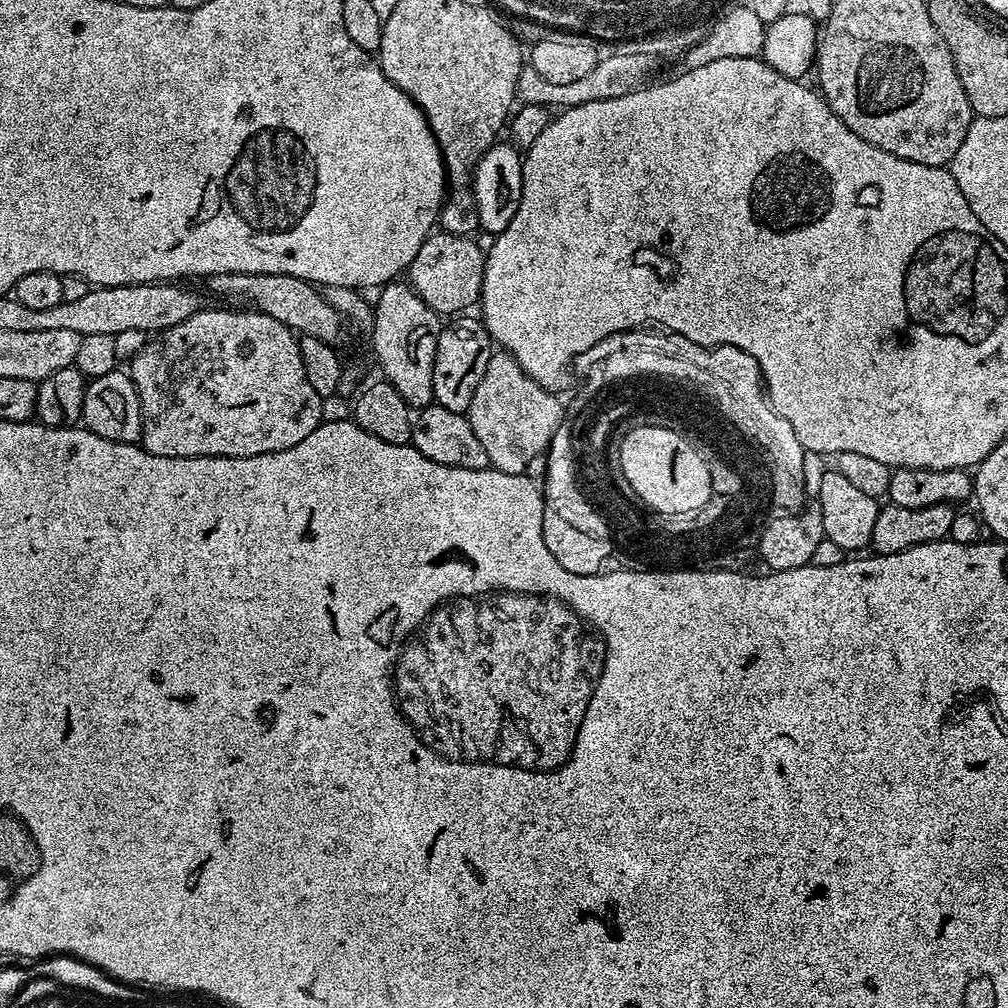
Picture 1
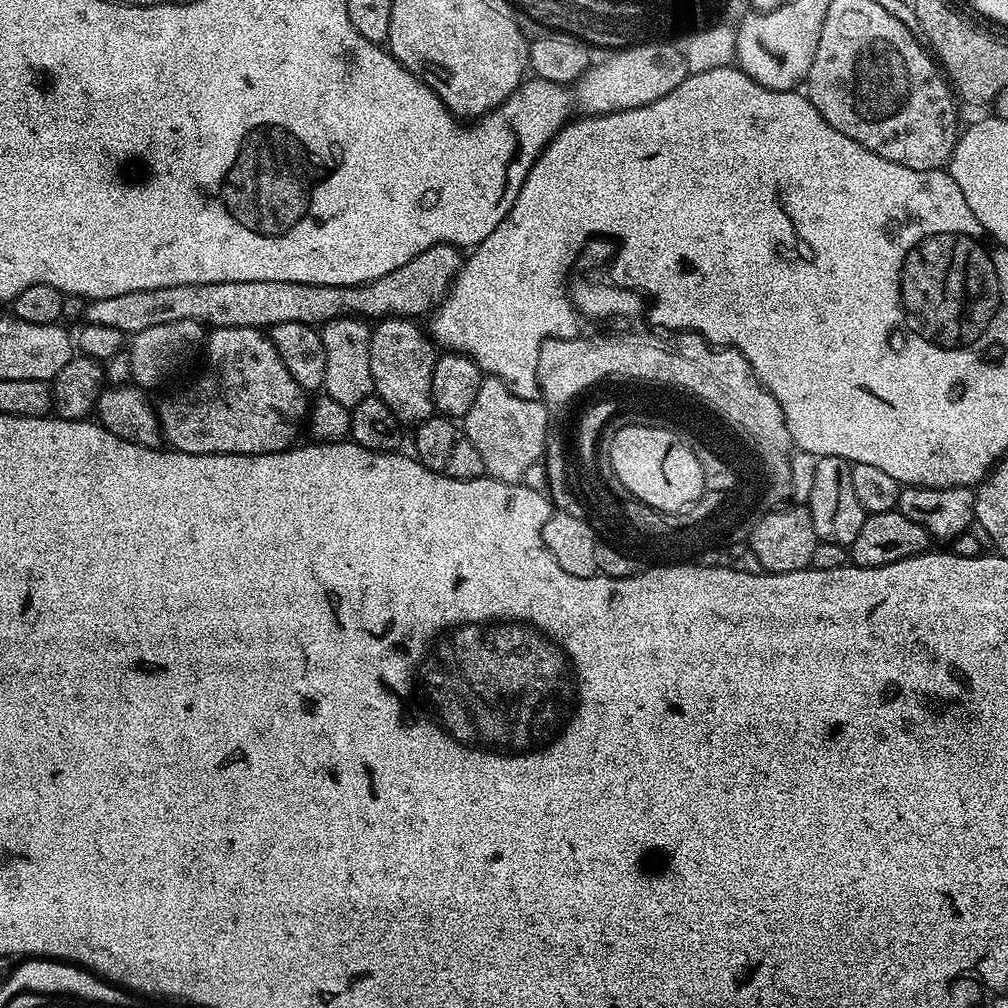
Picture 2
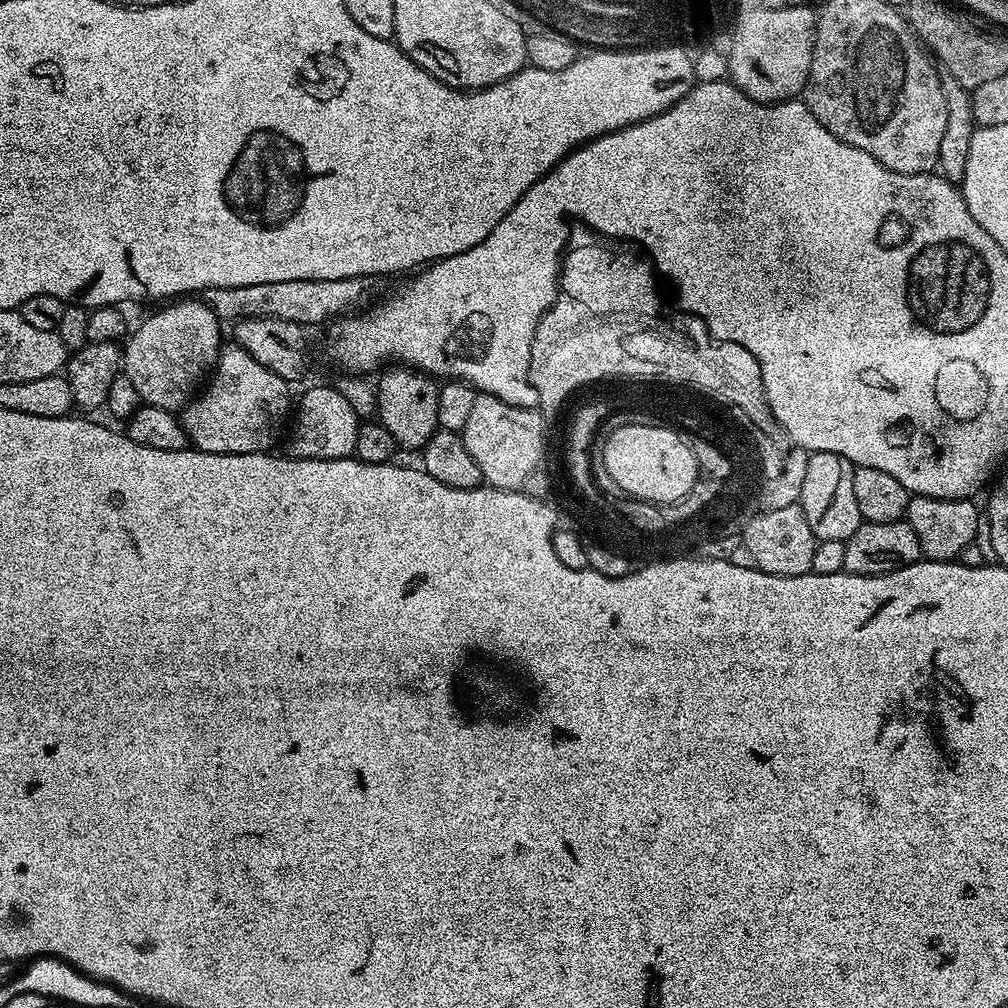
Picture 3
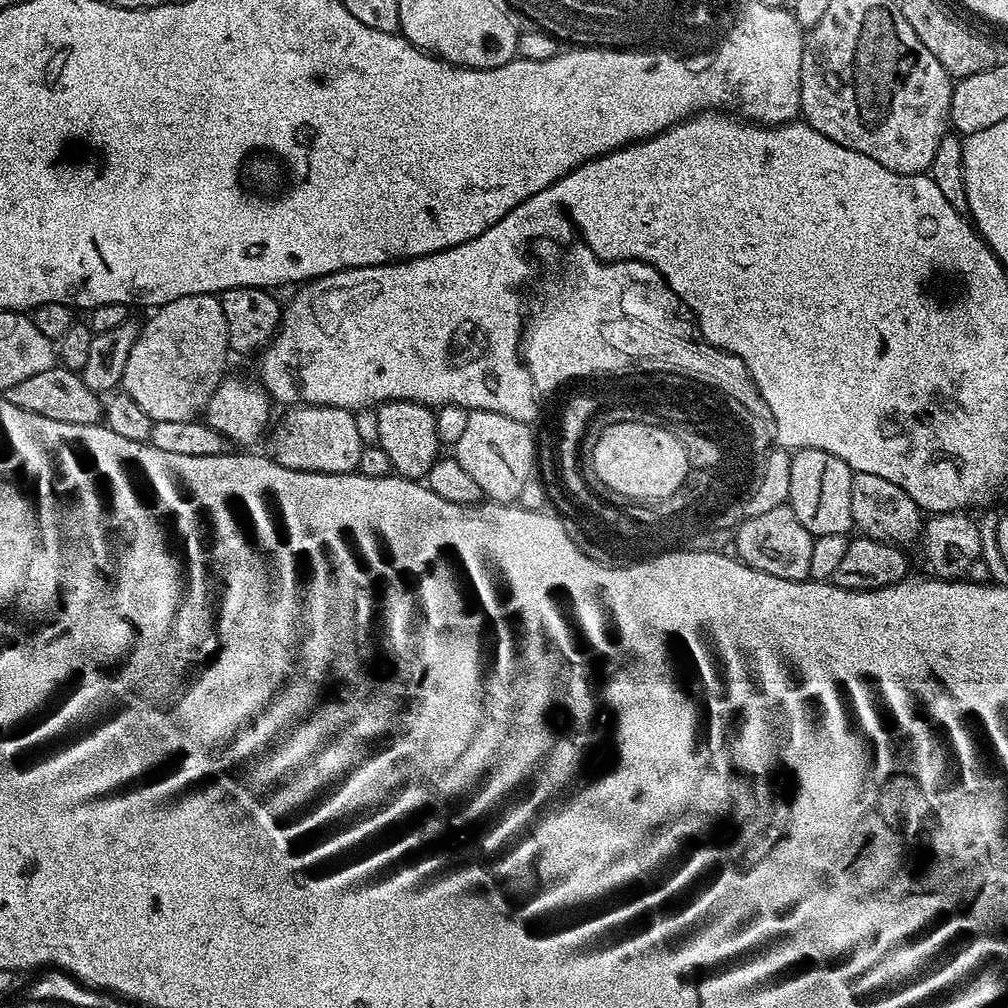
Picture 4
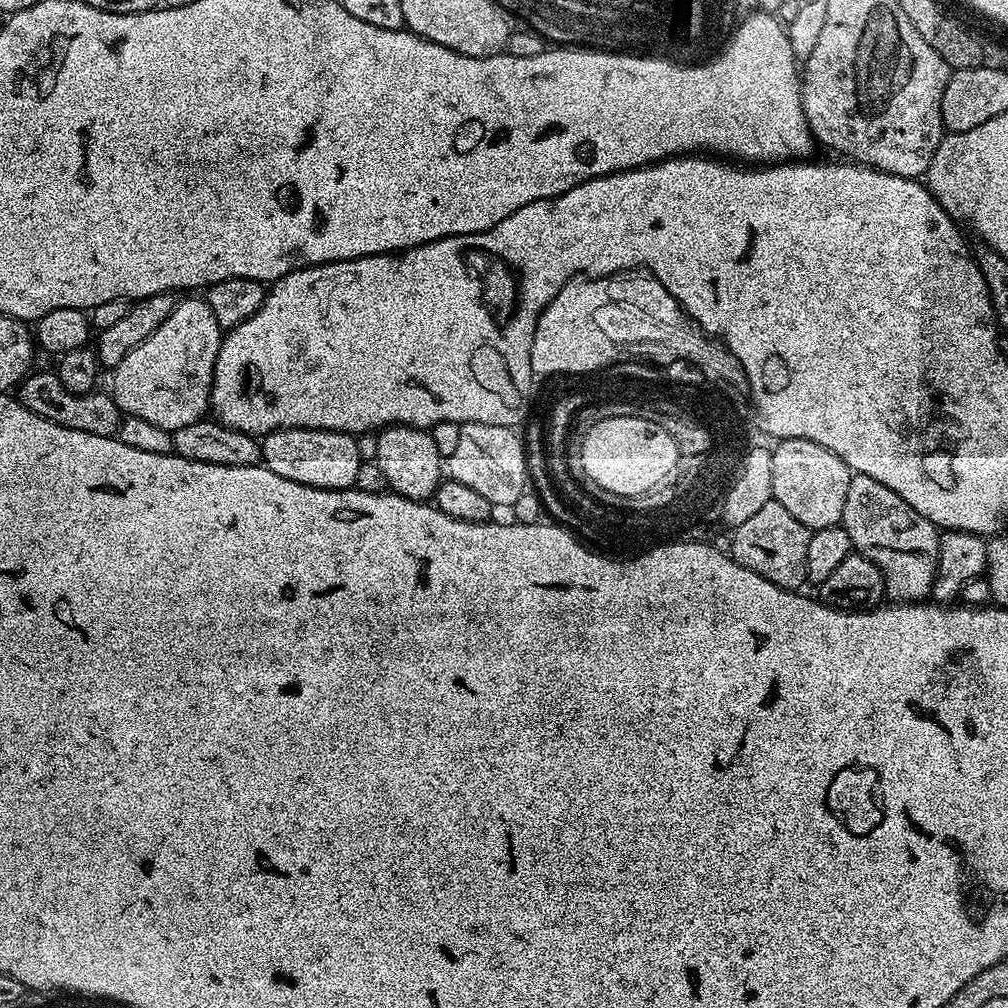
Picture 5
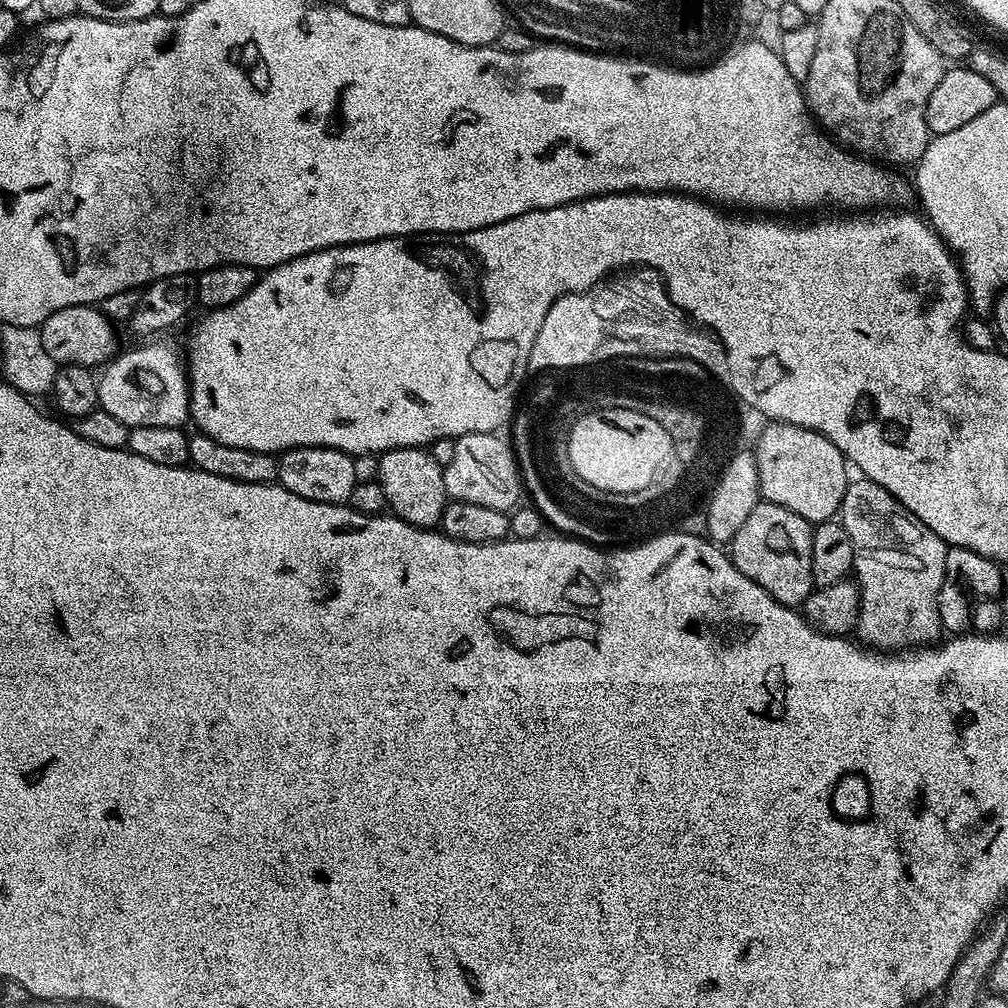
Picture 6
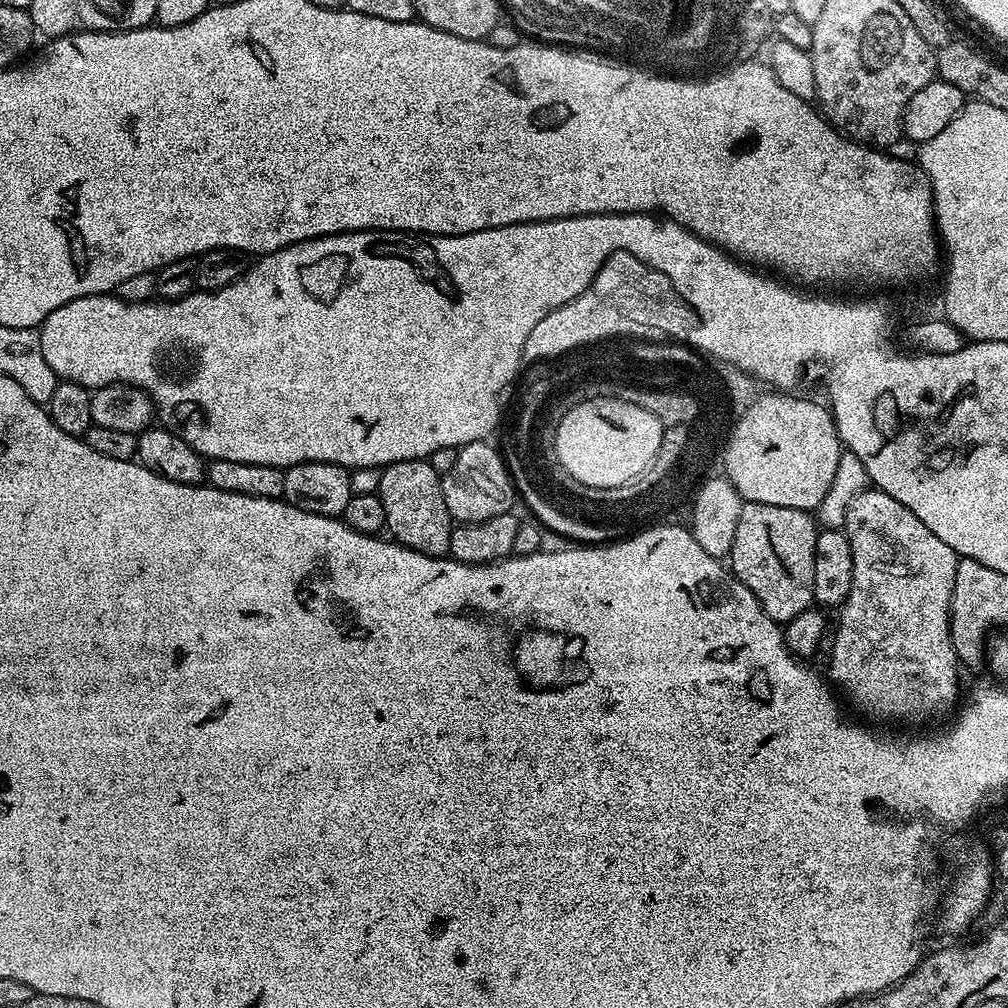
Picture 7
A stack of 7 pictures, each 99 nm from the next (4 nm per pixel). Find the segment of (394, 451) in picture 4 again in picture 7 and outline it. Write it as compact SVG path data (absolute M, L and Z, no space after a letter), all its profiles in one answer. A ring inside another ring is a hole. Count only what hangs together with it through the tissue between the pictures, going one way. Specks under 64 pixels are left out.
M428 458L394 462L380 473L378 495L384 507L386 532L391 539L427 556L447 557L454 521L446 510L446 498L442 498L440 477L441 473L434 470Z

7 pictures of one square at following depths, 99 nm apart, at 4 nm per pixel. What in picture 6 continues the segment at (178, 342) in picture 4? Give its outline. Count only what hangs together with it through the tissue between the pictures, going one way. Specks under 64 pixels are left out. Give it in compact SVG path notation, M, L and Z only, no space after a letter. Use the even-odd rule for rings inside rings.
M162 340L145 344L148 345L134 348L128 352L121 351L101 371L103 374L100 374L97 379L99 409L113 415L118 422L122 422L130 430L141 428L142 426L181 427L187 423L191 415L189 410L187 369L185 368L181 353L179 356L174 347L162 343Z

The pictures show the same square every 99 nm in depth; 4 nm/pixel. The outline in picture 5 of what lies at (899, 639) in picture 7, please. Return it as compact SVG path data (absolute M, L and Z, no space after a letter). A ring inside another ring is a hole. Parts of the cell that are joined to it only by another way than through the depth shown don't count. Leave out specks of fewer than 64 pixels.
M853 474L850 478L850 487L846 489L846 506L842 506L840 524L850 534L853 549L860 552L884 575L884 591L896 602L924 602L932 595L932 583L938 570L938 546L940 532L918 510L911 508L894 490L882 486L882 482L874 482L874 478Z

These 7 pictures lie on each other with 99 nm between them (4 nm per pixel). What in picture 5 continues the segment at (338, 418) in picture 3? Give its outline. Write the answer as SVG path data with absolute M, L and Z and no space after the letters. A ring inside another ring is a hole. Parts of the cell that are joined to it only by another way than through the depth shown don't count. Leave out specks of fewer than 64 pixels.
M283 428L261 439L261 461L274 474L292 482L316 489L346 489L355 485L362 458L358 454L357 439L351 433L321 428Z

